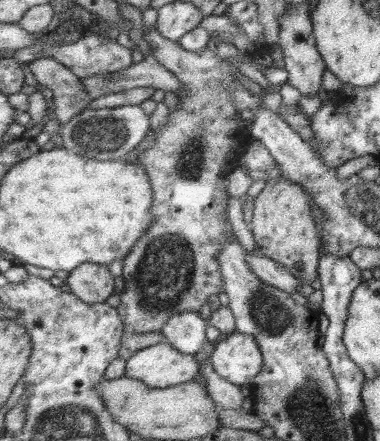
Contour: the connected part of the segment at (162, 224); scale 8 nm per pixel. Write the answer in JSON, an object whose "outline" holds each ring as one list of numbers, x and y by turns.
{"outline":[[156,25,143,31,145,39,154,48,156,58,170,72,173,72,182,82,185,92,181,98,181,107,169,113,168,121,162,129,154,129,156,141,148,151,144,151,138,163,146,167,150,176,154,194,154,220,148,227,148,234,140,238,136,248,132,248,123,261,125,282,123,293,117,311,123,317,126,329,132,332,144,333,160,332,170,317,177,312,194,311,208,302,210,294,223,292,224,278,220,277,220,269,216,262,219,248,234,239,231,226,225,214,227,206,224,178,226,172,236,168,238,156,242,155,254,138,248,130,237,126,238,112,232,102,231,92,245,89,238,81,234,81,232,74,236,67,215,55,214,51,205,48,201,52,186,50,179,41,170,40,162,36]]}

